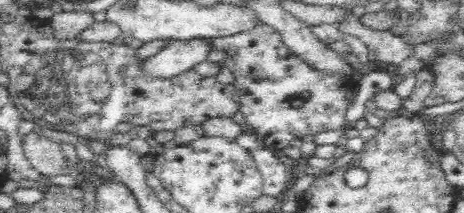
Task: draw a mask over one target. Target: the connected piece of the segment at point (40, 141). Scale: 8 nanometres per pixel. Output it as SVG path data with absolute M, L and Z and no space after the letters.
M34 130L21 133L21 143L25 149L23 154L35 169L49 176L65 175L63 171L67 171L68 167L63 163L64 154L59 143L51 141Z

